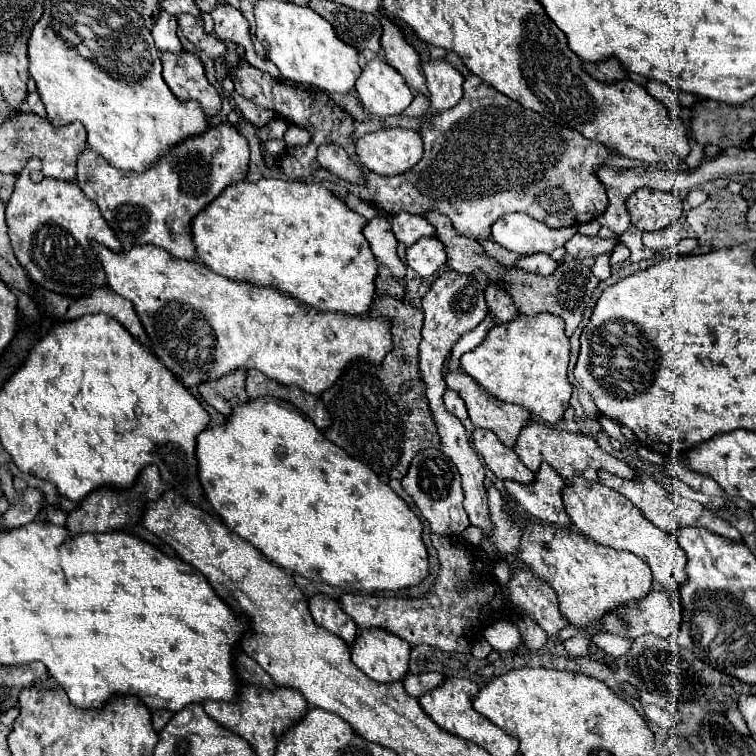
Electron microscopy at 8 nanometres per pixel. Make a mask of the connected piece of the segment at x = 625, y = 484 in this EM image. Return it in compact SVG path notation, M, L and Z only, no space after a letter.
M600 471L600 483L610 487L610 489L616 489L620 495L624 495L628 501L632 501L640 511L642 515L654 523L656 527L664 529L666 533L680 533L684 527L700 527L700 529L706 529L706 531L712 531L714 535L720 535L720 537L726 537L726 539L734 539L734 541L744 541L742 535L738 533L736 527L728 525L726 521L722 521L720 517L716 517L712 511L704 509L698 501L690 501L690 499L684 499L684 497L678 497L670 491L666 491L664 487L660 487L654 479L646 479L646 475L640 475L638 473L638 479L620 479L608 471Z

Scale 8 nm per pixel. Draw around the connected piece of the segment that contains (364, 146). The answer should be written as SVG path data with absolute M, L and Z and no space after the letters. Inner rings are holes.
M384 127L356 141L356 155L368 171L378 175L400 175L422 159L422 137L418 131Z

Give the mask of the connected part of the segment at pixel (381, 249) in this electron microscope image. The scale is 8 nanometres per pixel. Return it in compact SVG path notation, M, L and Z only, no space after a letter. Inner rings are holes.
M384 215L374 217L366 225L364 235L366 235L376 259L392 271L392 275L400 281L400 285L404 285L406 267L396 253L396 237L394 237L392 227L390 227L390 217L384 217Z

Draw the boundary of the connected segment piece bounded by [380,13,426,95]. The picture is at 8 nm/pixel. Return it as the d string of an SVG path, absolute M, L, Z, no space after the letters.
M380 13L380 23L384 27L380 43L386 55L386 63L390 63L398 73L402 73L402 77L410 87L426 95L426 79L418 61L418 53L406 43L400 27L384 13Z

